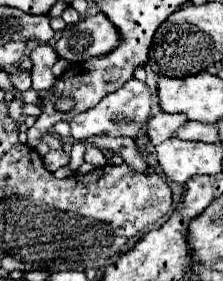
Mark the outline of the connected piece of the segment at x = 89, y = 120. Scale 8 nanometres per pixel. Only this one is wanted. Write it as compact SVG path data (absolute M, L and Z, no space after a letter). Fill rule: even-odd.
M130 79L124 87L120 87L118 91L114 91L110 95L106 95L96 107L76 115L70 121L72 137L76 141L86 141L88 137L96 137L96 135L136 137L136 133L144 127L144 123L150 117L150 105L152 105L152 97L150 97L150 91L148 91L146 83L142 83L138 79Z

